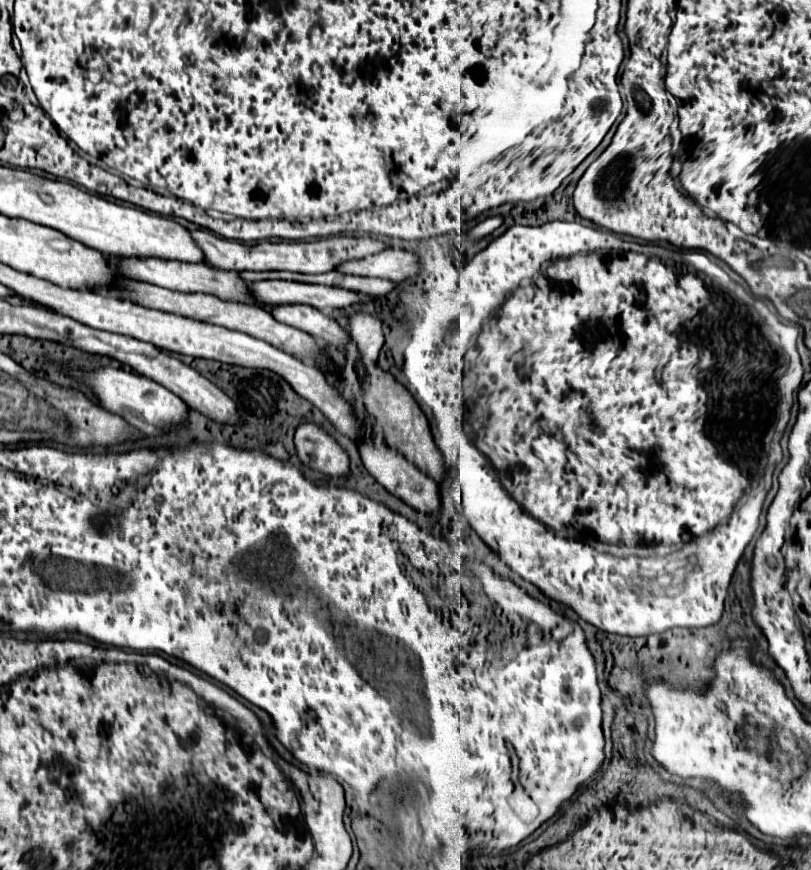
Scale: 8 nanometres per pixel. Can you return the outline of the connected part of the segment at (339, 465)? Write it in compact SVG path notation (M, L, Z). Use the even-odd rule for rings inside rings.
M303 424L295 432L295 448L301 464L325 476L349 476L349 458L345 450L319 426Z

